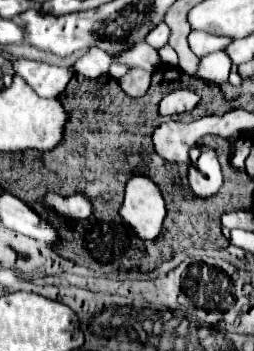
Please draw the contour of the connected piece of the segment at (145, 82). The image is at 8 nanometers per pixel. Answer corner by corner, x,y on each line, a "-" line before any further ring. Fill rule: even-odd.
128,69
128,73
120,79
120,87
130,97
142,97
150,87
150,73
144,69

